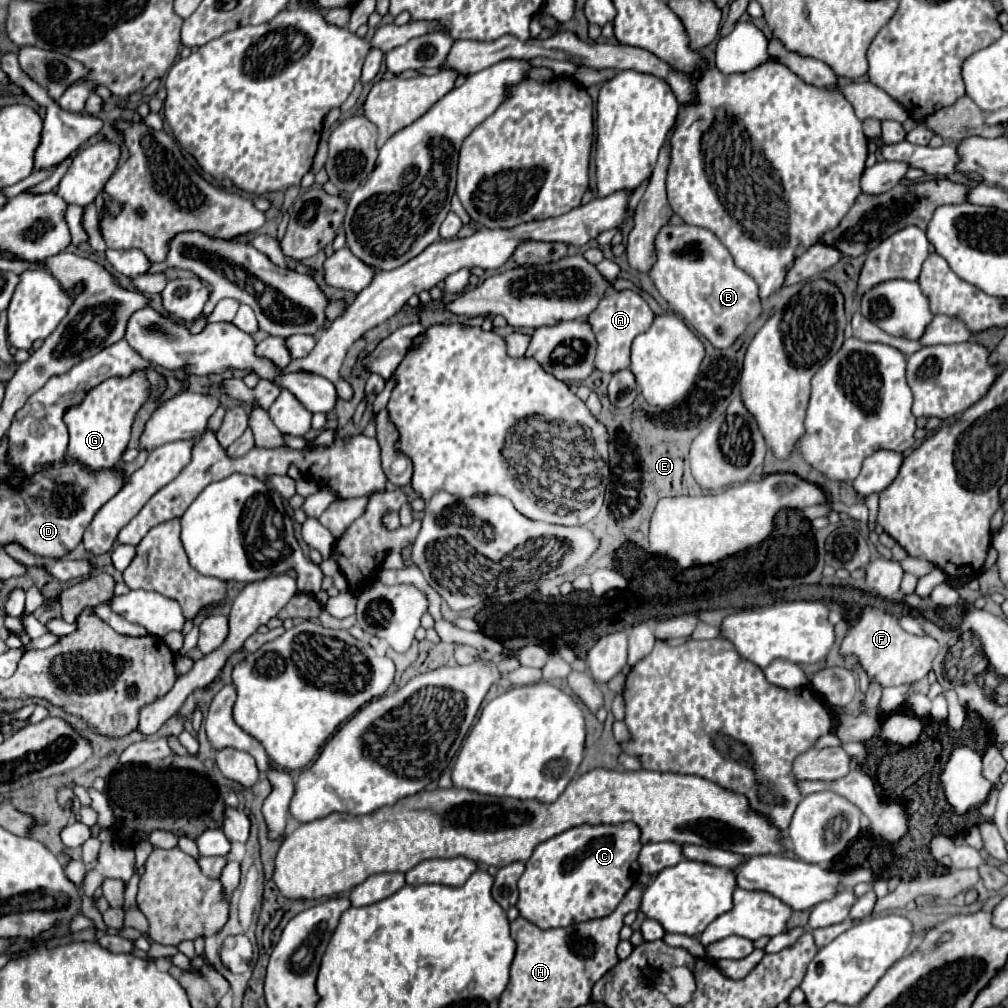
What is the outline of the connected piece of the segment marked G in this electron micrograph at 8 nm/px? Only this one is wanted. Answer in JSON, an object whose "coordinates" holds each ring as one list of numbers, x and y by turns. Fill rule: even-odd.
{"coordinates":[[140,371,132,373,126,379,108,379,98,387,94,387,80,407,72,407,64,415,64,421,70,431,68,455,90,471,114,469,128,445,134,415,144,405,148,395,150,385]]}

